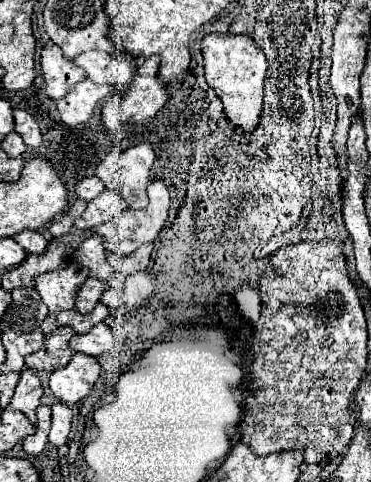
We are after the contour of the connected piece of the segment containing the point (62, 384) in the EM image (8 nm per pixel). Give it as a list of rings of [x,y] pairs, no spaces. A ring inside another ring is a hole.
[[[74,354],[72,360],[50,376],[50,390],[62,402],[80,402],[86,398],[100,376],[100,364],[86,354]]]

